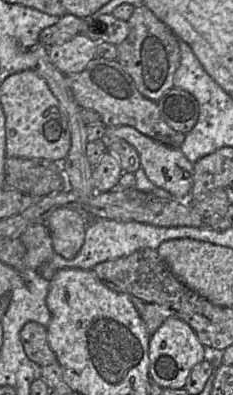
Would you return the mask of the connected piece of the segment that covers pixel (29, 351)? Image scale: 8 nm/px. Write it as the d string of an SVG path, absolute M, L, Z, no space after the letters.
M28 322L20 331L20 339L25 354L37 367L57 362L56 355L48 343L46 327L37 322Z

